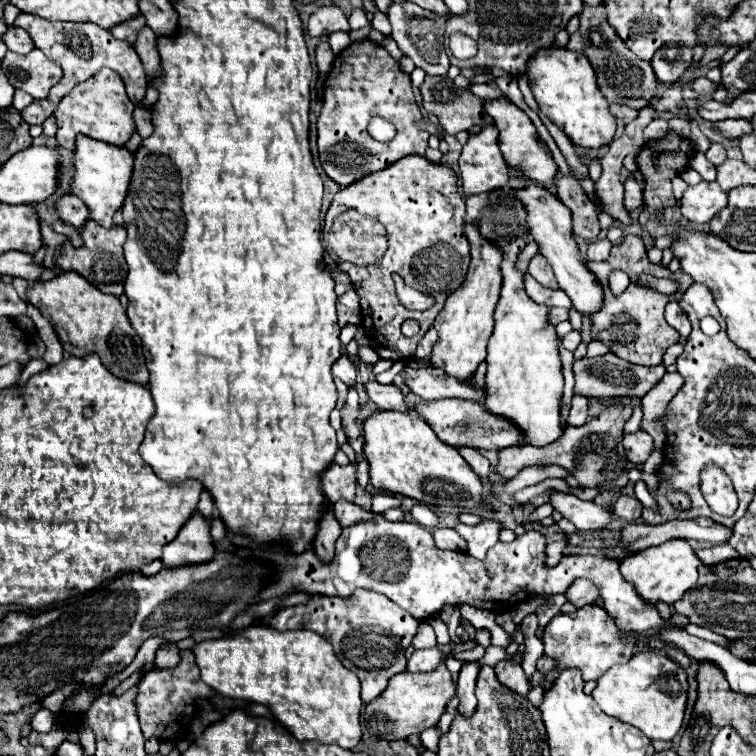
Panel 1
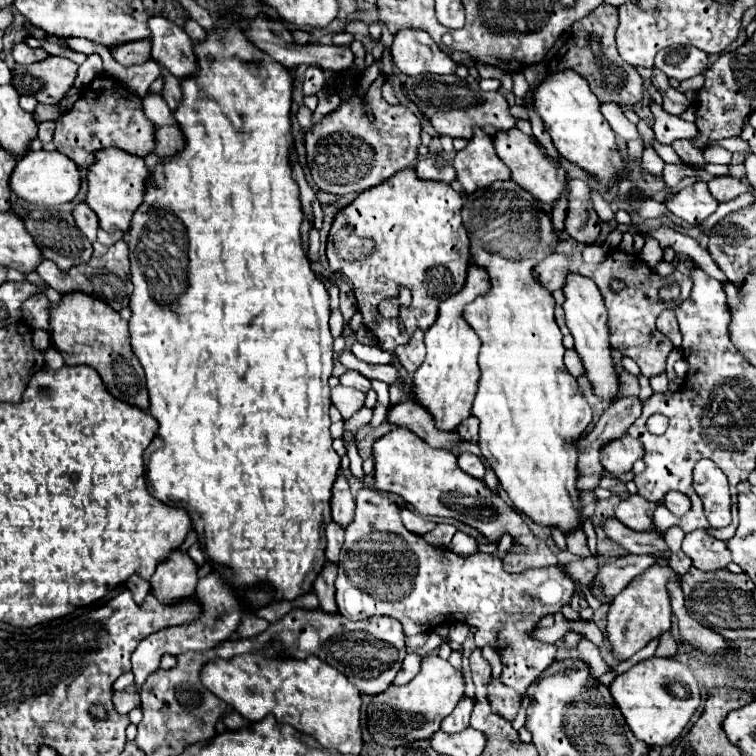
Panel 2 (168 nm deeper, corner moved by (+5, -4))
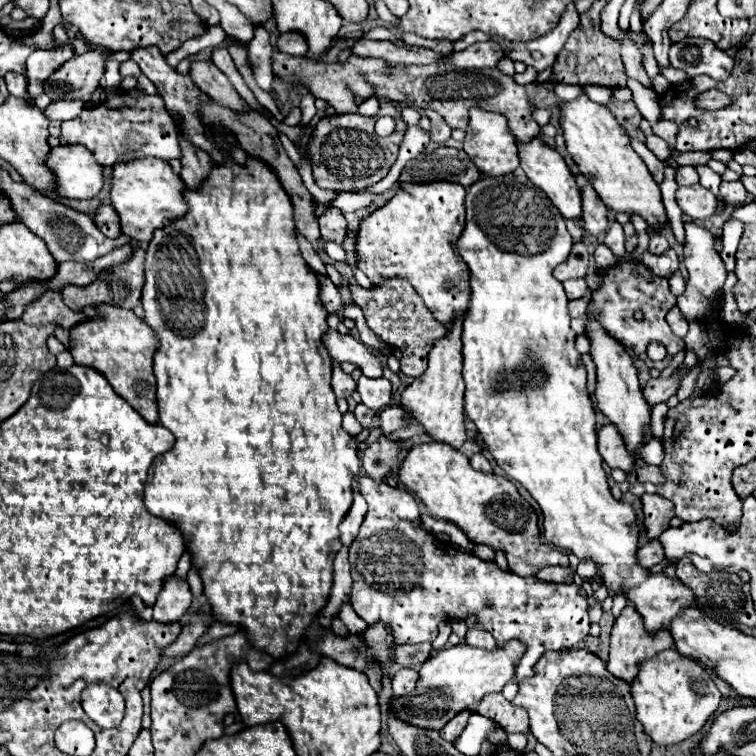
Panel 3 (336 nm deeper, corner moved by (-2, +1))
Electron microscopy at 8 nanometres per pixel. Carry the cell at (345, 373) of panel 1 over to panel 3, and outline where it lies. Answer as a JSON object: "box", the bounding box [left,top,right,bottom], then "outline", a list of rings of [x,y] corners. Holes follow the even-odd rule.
{"box":[358,377,392,411],"outline":[[[360,377],[358,381],[358,393],[362,397],[362,403],[366,407],[370,407],[372,411],[380,411],[382,407],[390,405],[390,395],[392,395],[392,387],[390,381],[380,377],[380,379],[368,379],[368,377]]]}

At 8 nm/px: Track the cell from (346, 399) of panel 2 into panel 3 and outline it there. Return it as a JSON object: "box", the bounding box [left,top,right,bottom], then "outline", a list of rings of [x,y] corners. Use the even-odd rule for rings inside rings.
{"box":[332,361,356,399],"outline":[[[334,361],[334,371],[332,371],[332,389],[334,389],[336,397],[346,397],[346,399],[356,389],[356,381],[350,375],[346,375],[340,369],[340,363],[336,363],[336,361]]]}

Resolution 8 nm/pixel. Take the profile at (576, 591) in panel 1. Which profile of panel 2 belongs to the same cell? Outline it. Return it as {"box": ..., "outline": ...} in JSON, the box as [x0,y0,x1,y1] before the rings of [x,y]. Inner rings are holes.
{"box":[591,554,655,602],"outline":[[[627,554],[613,562],[607,562],[599,568],[597,576],[591,582],[591,594],[601,602],[603,598],[613,600],[637,574],[649,568],[655,562],[653,556]]]}

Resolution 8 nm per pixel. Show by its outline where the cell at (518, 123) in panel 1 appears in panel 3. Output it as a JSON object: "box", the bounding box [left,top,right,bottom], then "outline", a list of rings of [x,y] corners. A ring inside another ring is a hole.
{"box":[518,137,582,219],"outline":[[[538,137],[532,139],[530,143],[518,143],[518,157],[520,157],[520,167],[524,169],[526,177],[536,185],[540,187],[548,197],[550,201],[558,207],[558,211],[562,213],[562,217],[566,219],[580,219],[582,217],[582,205],[580,205],[580,189],[568,169],[568,165],[564,163],[562,155],[558,155],[552,147],[544,145]]]}

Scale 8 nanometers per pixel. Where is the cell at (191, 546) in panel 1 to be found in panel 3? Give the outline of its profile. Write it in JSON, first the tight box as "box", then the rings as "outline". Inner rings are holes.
{"box":[154,575,192,623],"outline":[[[172,575],[166,579],[164,589],[160,591],[158,601],[154,605],[154,621],[160,623],[180,621],[190,605],[192,605],[192,593],[188,589],[188,583]]]}

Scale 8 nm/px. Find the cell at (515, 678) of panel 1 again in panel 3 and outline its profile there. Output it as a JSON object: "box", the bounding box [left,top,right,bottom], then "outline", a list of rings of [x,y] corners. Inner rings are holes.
{"box":[476,693,530,737],"outline":[[[502,693],[486,695],[486,697],[478,703],[476,713],[494,719],[506,733],[524,733],[526,737],[530,735],[526,711],[524,711],[524,709],[518,709],[518,707],[514,707],[510,701],[506,701]]]}

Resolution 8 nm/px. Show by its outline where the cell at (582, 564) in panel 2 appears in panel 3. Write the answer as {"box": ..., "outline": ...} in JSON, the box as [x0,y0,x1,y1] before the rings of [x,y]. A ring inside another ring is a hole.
{"box":[536,567,572,583],"outline":[[[546,567],[536,573],[536,579],[546,581],[546,583],[566,583],[570,575],[572,575],[570,567]]]}

